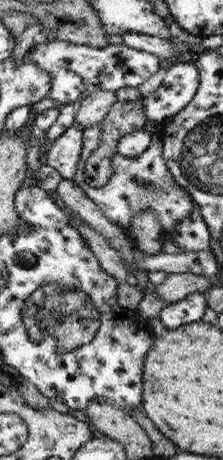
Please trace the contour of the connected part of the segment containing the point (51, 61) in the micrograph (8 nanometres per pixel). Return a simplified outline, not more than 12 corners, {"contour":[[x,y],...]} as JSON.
{"contour":[[49,41],[31,60],[50,72],[47,98],[77,104],[100,90],[138,87],[160,69],[124,44]]}

